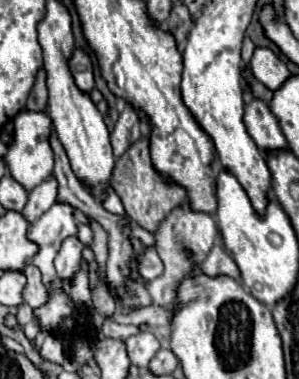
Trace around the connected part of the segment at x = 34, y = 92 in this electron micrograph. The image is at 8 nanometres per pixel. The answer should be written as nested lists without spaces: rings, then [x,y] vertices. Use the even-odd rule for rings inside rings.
[[[39,69],[37,71],[37,77],[35,77],[35,85],[27,97],[27,109],[33,111],[33,109],[45,109],[47,107],[47,73],[45,69]]]

